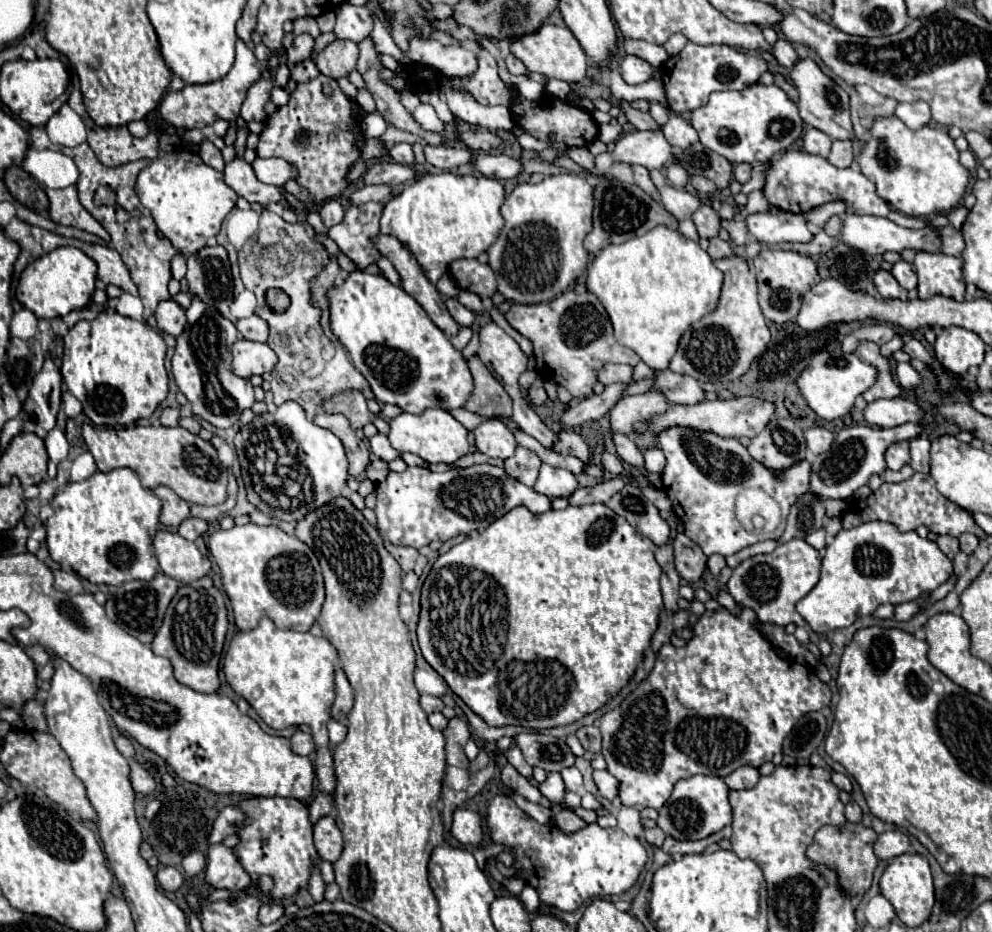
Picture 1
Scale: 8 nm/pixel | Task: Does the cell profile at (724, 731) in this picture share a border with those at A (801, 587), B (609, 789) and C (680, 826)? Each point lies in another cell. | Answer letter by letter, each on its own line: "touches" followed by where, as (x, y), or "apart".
A: touches (751, 610)
B: touches (614, 778)
C: touches (687, 778)

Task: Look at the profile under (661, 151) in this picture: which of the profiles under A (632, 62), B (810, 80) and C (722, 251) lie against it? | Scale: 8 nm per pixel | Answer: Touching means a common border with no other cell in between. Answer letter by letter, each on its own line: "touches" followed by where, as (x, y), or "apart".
A: apart
B: apart
C: apart

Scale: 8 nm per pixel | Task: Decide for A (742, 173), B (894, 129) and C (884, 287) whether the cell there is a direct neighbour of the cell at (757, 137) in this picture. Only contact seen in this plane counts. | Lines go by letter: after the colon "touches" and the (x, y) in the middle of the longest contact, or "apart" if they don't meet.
A: touches (742, 162)
B: apart
C: apart

